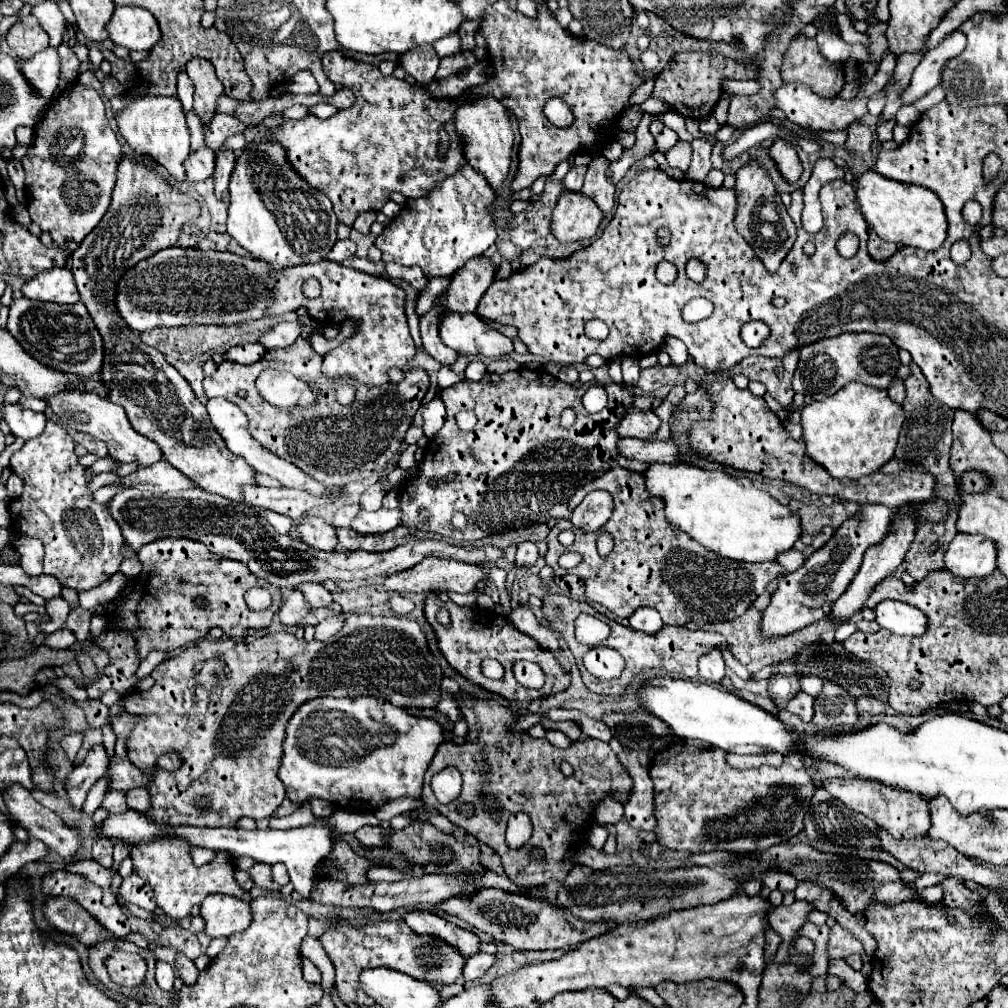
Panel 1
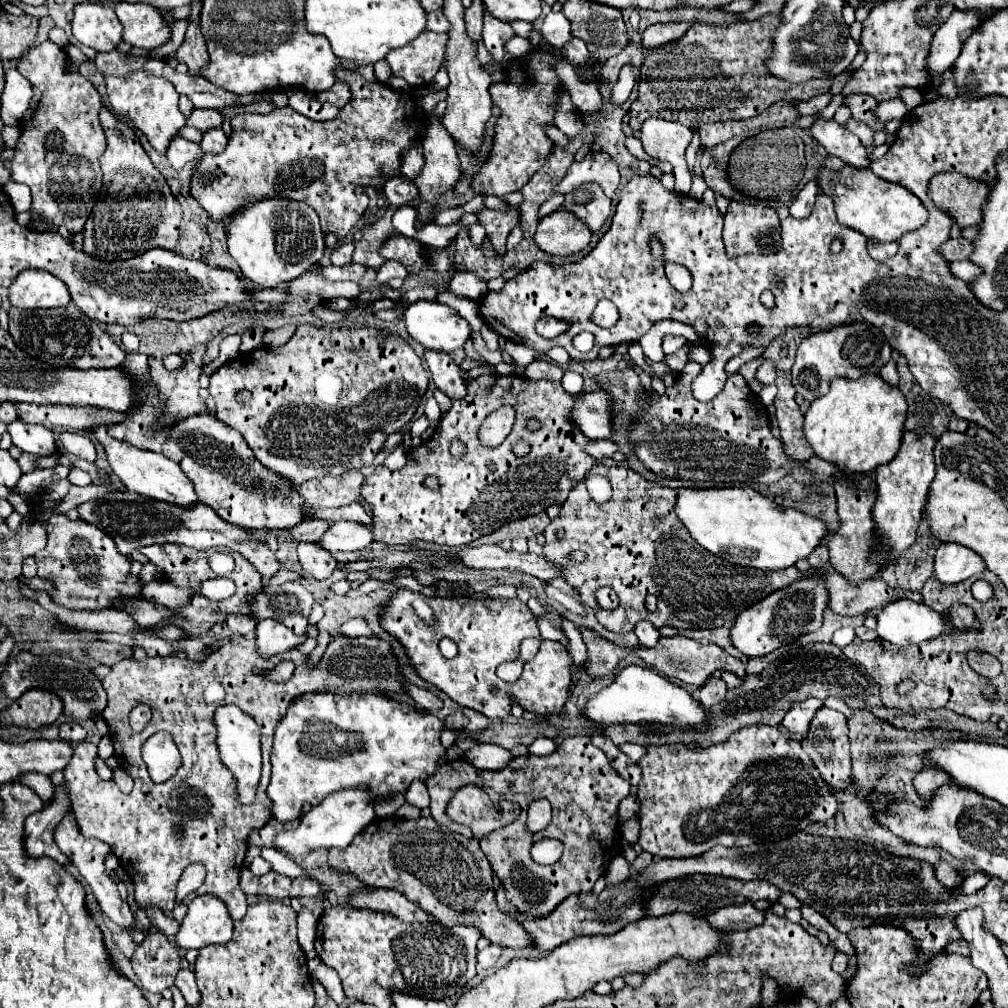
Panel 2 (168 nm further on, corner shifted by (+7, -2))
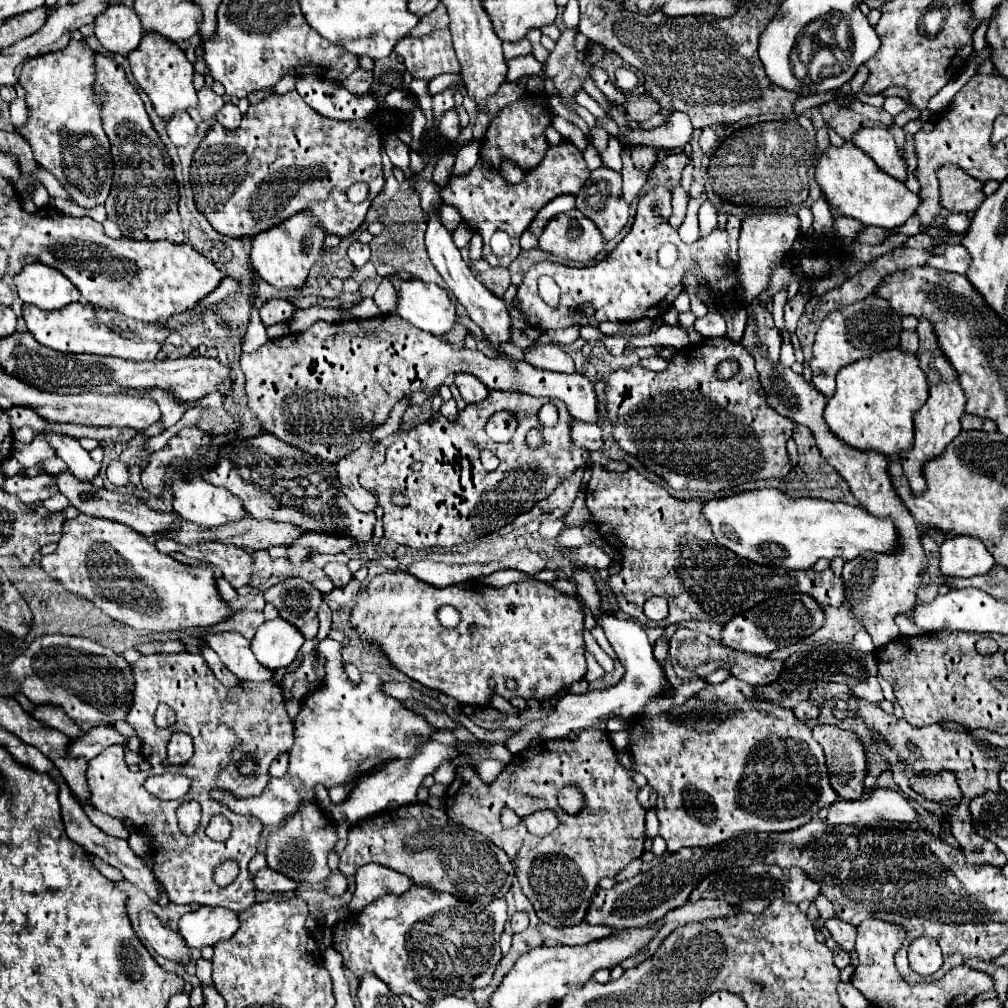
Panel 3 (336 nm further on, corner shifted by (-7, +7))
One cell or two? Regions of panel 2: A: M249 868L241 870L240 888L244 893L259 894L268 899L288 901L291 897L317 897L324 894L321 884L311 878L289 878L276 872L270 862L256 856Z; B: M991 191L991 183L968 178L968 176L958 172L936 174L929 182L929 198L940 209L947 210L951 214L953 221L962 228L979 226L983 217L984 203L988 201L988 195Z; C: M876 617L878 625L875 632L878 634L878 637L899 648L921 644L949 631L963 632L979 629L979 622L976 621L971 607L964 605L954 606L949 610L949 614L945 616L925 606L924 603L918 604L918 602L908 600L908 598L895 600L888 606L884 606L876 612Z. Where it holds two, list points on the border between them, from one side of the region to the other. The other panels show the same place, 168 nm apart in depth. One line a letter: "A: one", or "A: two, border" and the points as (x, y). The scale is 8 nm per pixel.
A: two, border (248, 869), (256, 875), (261, 875), (273, 869)
B: one
C: one

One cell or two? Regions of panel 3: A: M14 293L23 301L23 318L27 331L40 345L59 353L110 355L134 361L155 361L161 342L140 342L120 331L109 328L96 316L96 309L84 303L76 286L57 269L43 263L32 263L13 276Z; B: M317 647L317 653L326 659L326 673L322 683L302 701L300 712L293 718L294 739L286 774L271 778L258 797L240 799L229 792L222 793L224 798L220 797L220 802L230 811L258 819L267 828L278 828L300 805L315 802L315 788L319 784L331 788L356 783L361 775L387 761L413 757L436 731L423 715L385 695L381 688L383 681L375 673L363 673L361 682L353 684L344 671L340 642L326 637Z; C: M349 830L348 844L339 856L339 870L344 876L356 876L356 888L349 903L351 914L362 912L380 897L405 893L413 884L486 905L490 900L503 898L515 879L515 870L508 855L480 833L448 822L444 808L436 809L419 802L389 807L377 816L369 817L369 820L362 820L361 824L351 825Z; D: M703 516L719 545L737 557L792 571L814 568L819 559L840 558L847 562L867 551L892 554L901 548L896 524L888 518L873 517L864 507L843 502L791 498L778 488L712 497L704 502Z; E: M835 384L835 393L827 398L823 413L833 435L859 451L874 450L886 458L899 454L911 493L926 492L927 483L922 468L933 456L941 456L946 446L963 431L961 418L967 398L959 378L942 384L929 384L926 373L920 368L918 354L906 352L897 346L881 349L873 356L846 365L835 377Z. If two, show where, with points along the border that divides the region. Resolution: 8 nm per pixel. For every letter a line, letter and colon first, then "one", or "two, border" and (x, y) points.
A: two, border (81, 301), (70, 302), (62, 308), (52, 310), (43, 310), (30, 303), (24, 304)
B: one
C: two, border (355, 874), (363, 864), (375, 862), (402, 872), (413, 883)
D: one
E: two, border (929, 384), (927, 397), (913, 415), (914, 433), (912, 445), (899, 454)

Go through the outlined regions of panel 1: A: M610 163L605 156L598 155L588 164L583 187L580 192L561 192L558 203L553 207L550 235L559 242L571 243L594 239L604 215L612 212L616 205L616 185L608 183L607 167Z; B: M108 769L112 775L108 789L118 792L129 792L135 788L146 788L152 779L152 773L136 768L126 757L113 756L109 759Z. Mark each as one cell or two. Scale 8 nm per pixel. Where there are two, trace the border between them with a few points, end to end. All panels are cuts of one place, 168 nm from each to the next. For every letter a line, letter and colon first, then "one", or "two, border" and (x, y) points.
A: two, border (579, 192), (586, 195), (604, 214)
B: one

